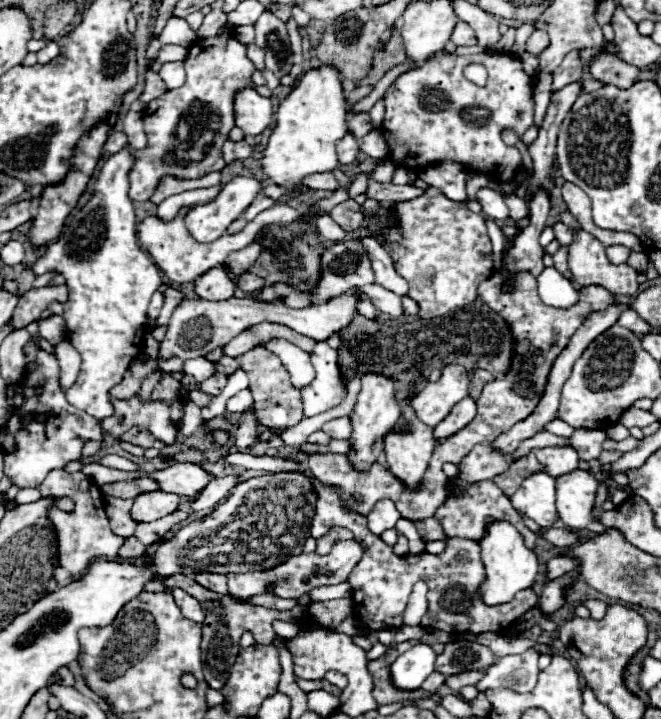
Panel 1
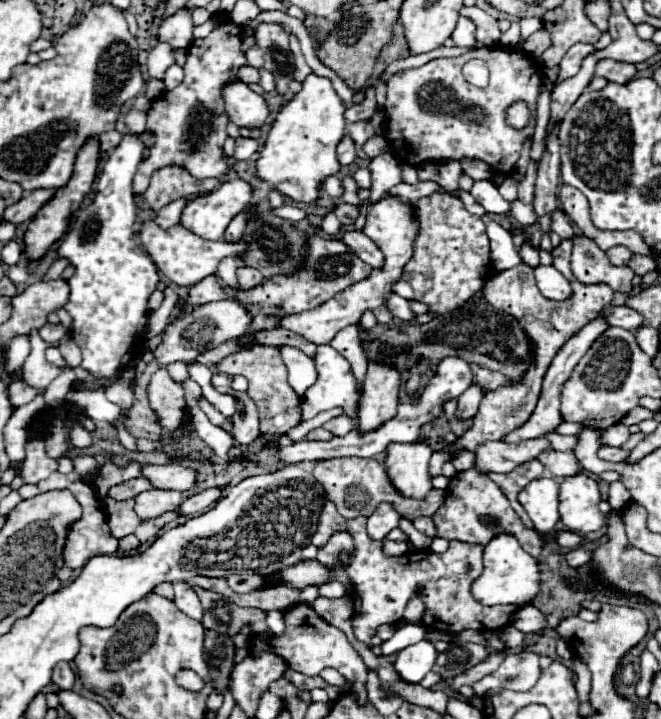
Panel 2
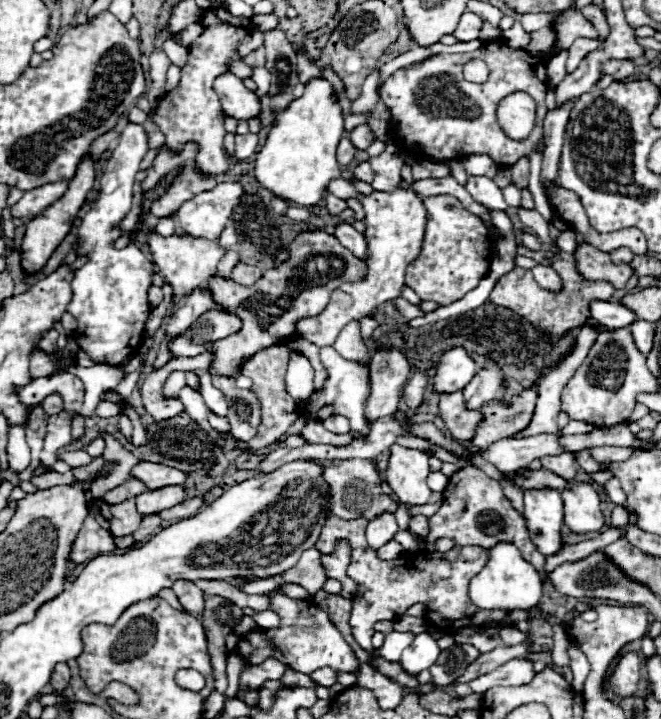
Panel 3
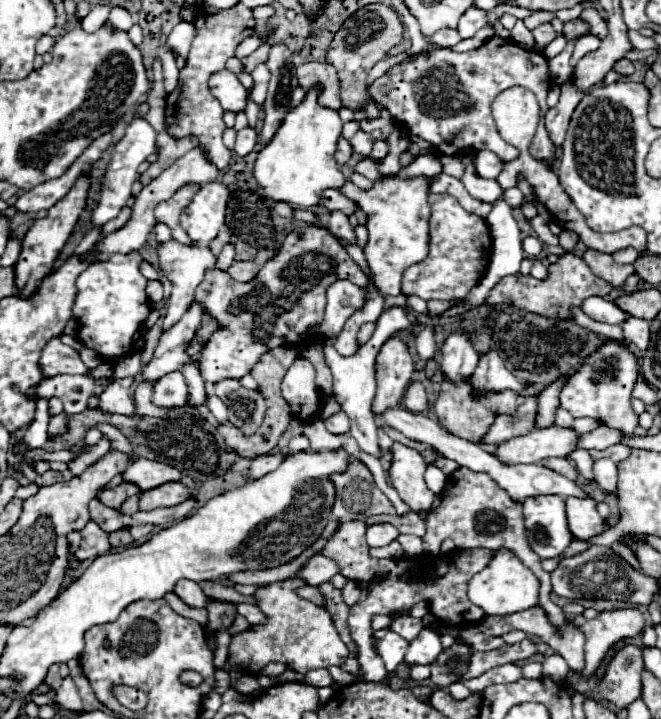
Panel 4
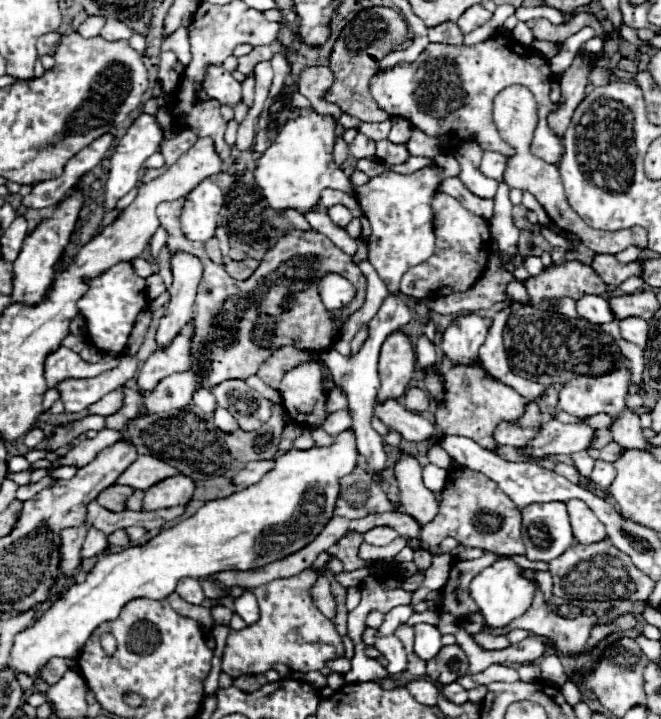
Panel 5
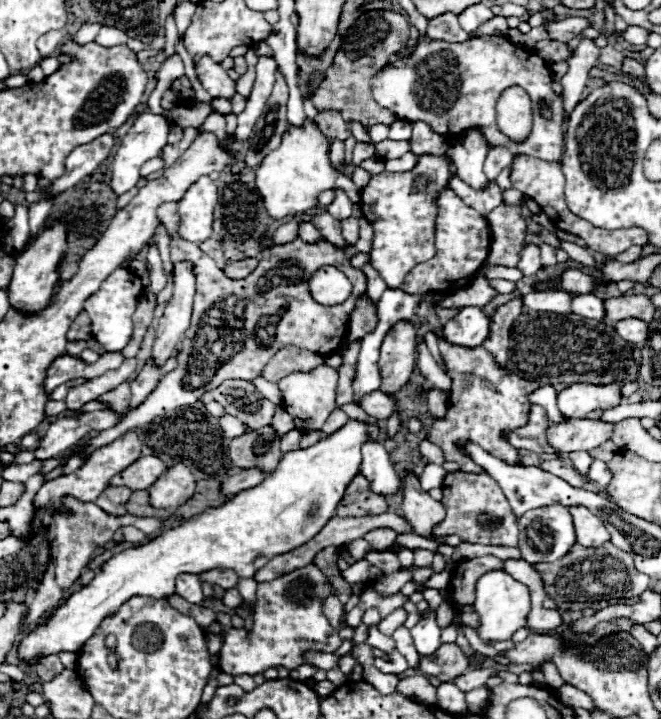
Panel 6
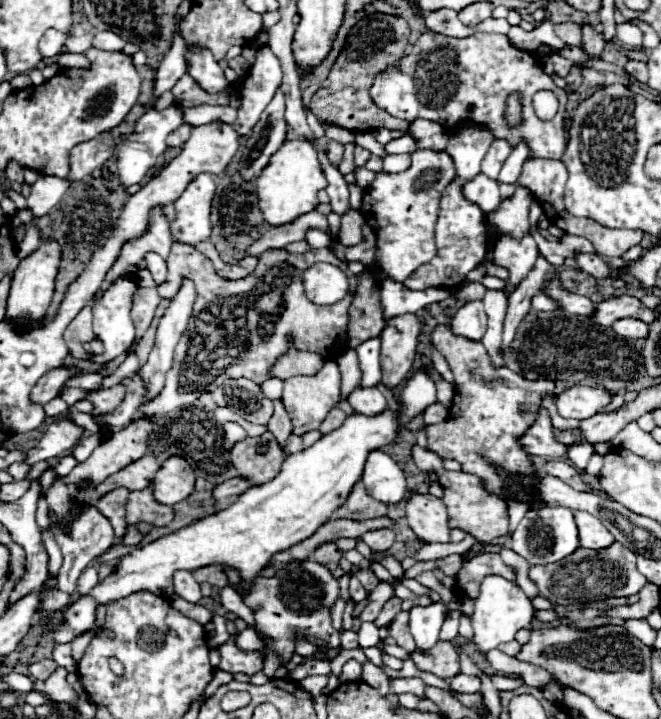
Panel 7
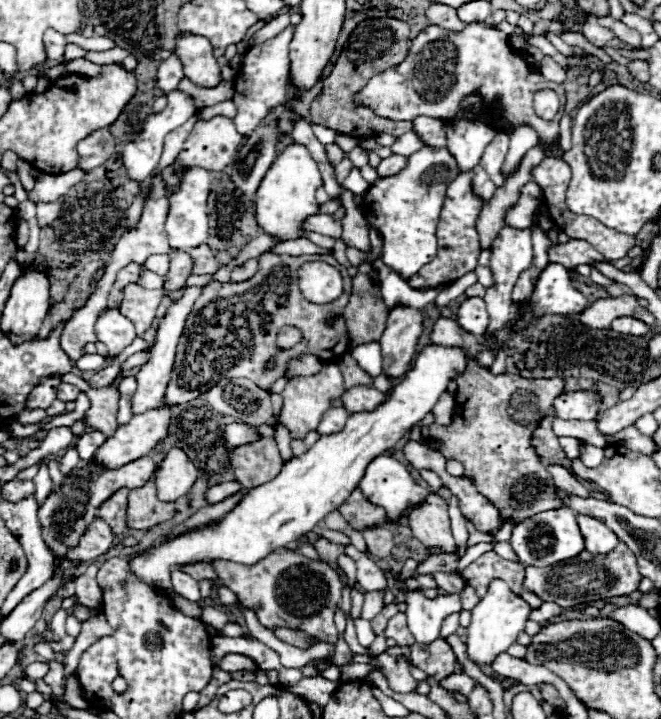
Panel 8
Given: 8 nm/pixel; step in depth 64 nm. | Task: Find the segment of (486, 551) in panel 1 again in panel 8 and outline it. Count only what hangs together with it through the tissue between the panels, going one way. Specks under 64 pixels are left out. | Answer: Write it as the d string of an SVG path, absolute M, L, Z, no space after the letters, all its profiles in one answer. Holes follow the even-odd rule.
M492 580L488 584L486 596L480 598L476 608L472 610L472 622L468 626L468 638L466 638L468 658L478 666L492 664L496 654L506 652L508 646L516 640L516 636L524 630L528 616L530 616L528 602L524 602L518 594L514 594L502 580Z

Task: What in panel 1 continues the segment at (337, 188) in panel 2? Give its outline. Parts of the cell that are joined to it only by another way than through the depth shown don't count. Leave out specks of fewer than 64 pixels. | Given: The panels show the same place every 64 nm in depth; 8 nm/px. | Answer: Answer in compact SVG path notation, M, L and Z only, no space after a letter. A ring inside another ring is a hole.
M330 172L328 174L310 174L308 178L304 178L302 184L310 190L328 190L328 192L338 188L338 182Z

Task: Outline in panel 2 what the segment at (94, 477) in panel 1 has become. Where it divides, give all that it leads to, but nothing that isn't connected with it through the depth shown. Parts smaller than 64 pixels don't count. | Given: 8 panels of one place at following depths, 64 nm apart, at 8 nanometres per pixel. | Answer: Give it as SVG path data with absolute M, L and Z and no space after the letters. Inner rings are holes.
M82 456L82 458L72 458L74 462L74 470L78 474L88 474L92 470L96 470L96 460L92 456Z

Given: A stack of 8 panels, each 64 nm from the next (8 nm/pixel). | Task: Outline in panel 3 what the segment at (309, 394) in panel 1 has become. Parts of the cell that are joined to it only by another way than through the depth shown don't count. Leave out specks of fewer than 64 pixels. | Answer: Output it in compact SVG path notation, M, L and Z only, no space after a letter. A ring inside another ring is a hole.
M332 346L320 348L320 360L322 360L326 372L328 372L328 378L326 378L322 390L316 390L314 396L310 398L308 410L302 412L302 418L312 420L312 418L318 416L318 410L322 406L332 406L336 414L342 414L350 420L352 432L368 434L370 424L364 418L364 404L366 404L366 398L368 398L368 368L360 368L356 362L344 359Z

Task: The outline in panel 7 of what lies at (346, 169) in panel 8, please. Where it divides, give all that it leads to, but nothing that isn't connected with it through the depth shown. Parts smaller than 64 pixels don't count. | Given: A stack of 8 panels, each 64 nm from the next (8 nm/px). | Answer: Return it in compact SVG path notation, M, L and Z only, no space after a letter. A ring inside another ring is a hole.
M348 142L348 144L346 144L346 148L344 148L344 158L342 158L340 166L338 166L338 170L340 170L342 174L350 174L352 170L356 170L354 160L352 160L352 152L354 152L354 148L356 148L356 144L354 144L354 142Z

